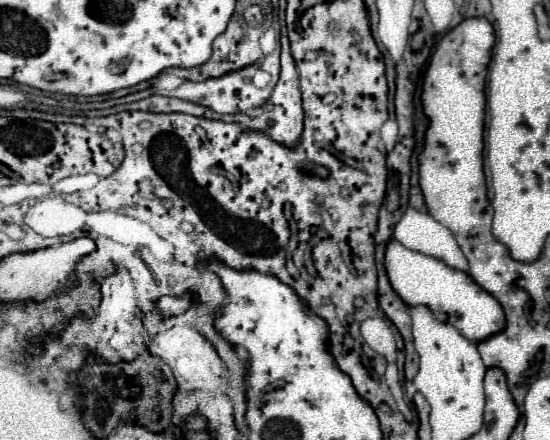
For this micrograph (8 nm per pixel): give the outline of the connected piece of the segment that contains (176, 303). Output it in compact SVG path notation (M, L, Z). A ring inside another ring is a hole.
M186 294L182 298L170 298L170 296L162 296L156 306L166 314L166 316L172 316L172 314L182 314L186 308L192 306L192 296Z

